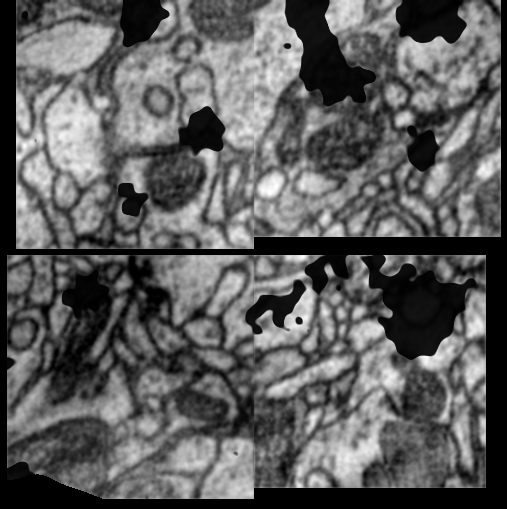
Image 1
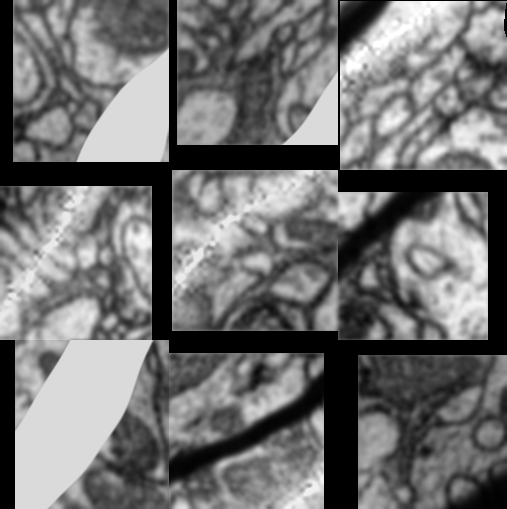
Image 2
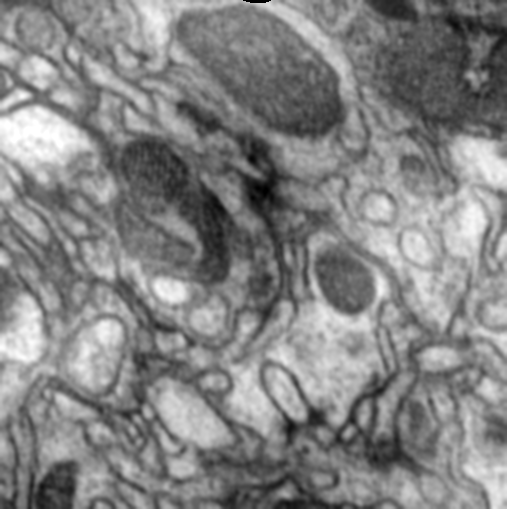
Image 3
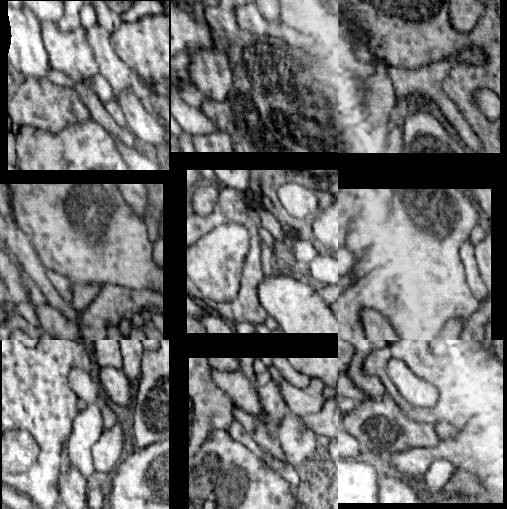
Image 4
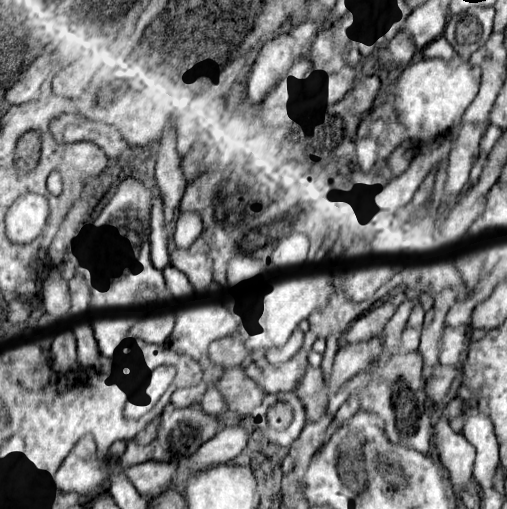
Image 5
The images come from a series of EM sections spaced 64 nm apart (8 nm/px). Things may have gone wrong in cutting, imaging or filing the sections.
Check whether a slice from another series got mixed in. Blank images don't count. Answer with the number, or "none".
none

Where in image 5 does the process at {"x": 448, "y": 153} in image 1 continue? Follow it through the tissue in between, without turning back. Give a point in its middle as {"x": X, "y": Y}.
{"x": 464, "y": 151}

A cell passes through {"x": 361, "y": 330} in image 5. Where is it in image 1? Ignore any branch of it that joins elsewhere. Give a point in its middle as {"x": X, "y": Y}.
{"x": 360, "y": 335}

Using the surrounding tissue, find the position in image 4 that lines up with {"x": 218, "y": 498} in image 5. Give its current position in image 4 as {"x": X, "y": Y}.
{"x": 342, "y": 489}

